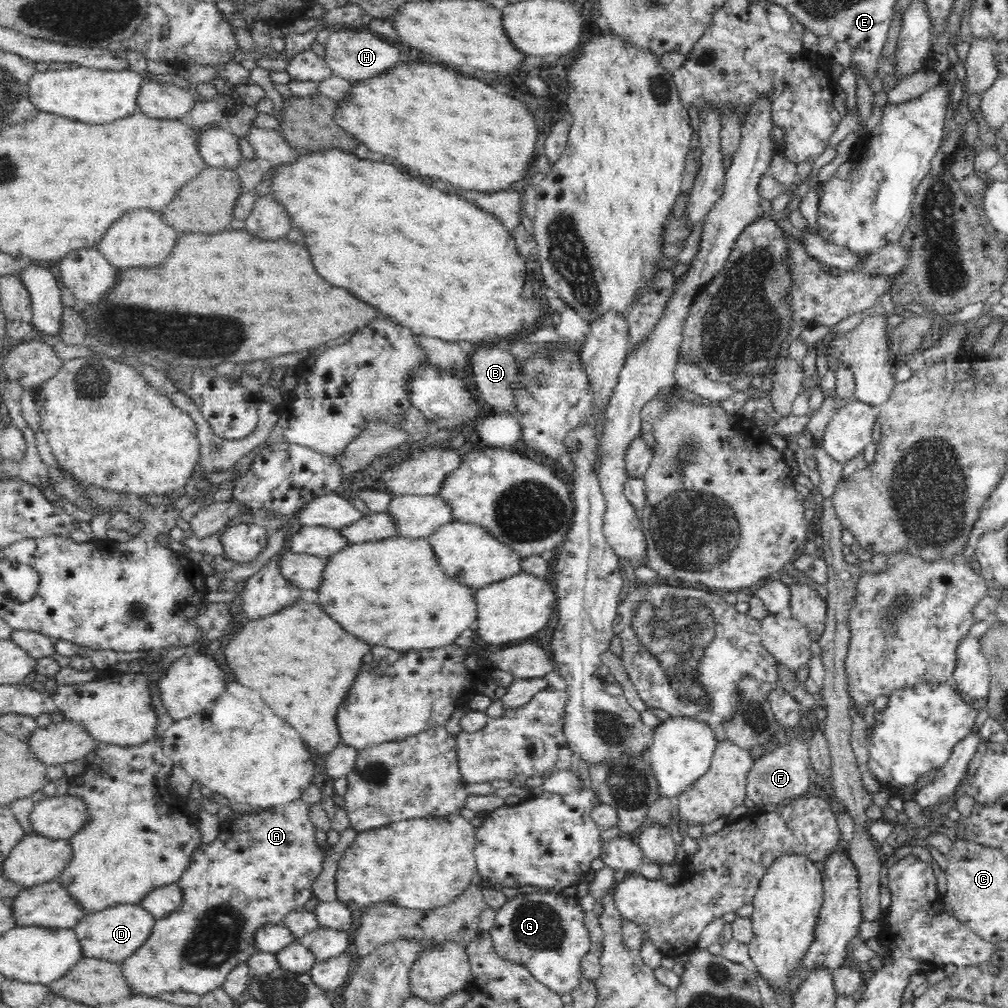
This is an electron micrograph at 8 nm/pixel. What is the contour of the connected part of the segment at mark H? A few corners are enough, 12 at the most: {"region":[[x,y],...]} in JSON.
{"region":[[331,30],[324,59],[351,83],[404,63],[400,47],[370,31]]}

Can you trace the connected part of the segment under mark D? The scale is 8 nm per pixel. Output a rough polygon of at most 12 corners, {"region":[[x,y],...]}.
{"region":[[140,903],[88,913],[85,957],[124,962],[157,918]]}

